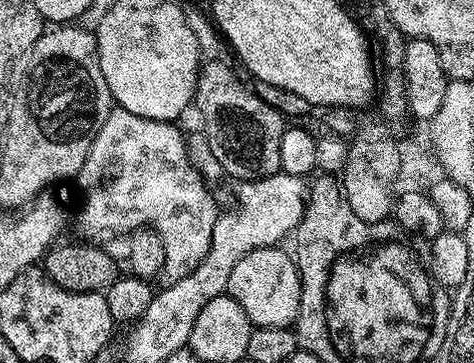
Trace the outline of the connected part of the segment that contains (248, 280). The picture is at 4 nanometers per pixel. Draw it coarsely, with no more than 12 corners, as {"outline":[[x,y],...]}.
{"outline":[[285,247],[257,248],[226,292],[251,325],[291,327],[302,279]]}

